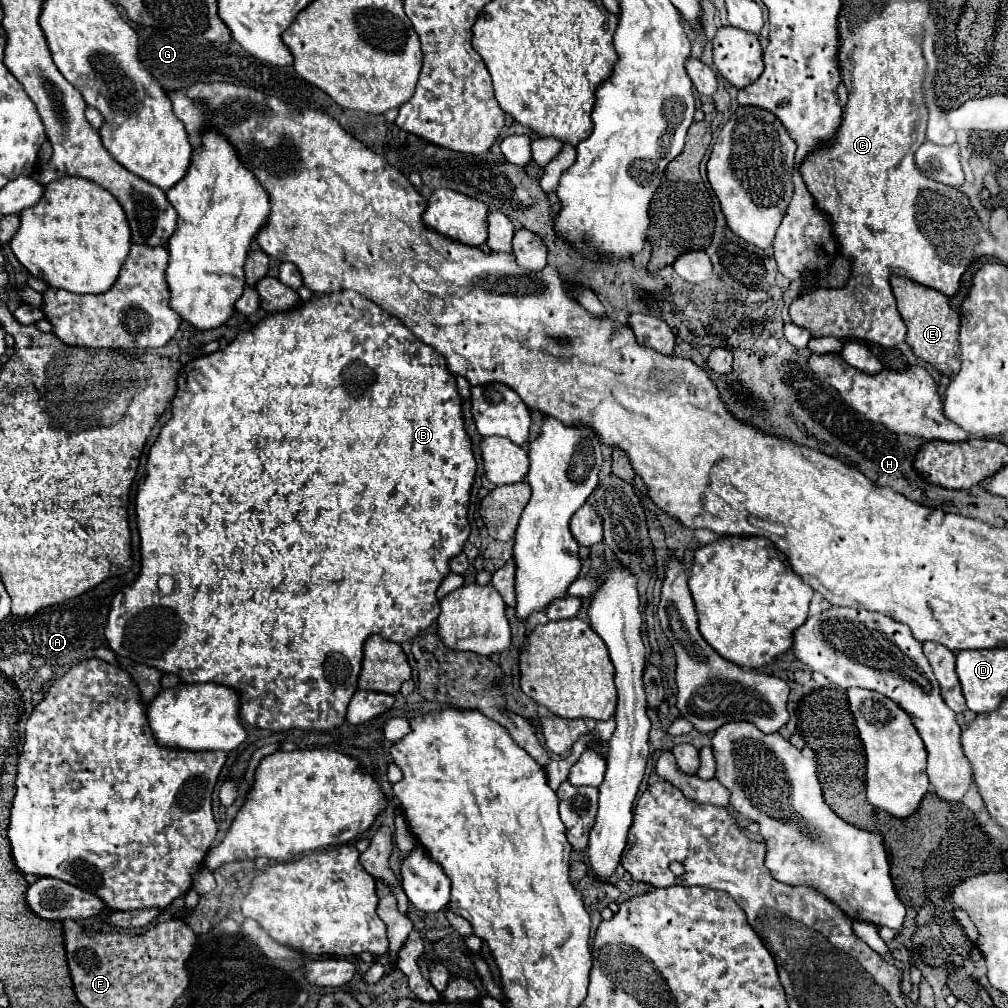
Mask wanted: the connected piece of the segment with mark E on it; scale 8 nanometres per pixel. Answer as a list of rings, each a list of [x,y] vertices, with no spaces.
[[[892,277],[892,291],[898,301],[898,311],[906,323],[906,343],[914,351],[914,355],[932,367],[936,367],[942,375],[954,377],[960,371],[960,343],[958,343],[958,329],[960,319],[958,313],[950,309],[948,297],[940,291],[930,287],[918,285],[904,277]]]

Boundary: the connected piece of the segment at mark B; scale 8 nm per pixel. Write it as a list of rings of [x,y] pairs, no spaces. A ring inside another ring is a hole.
[[[340,291],[340,293],[330,293],[330,295],[314,295],[310,301],[300,303],[296,309],[286,311],[286,313],[276,313],[264,317],[254,329],[248,333],[240,333],[226,349],[216,351],[212,355],[202,355],[198,359],[192,359],[186,363],[180,371],[178,377],[178,393],[172,399],[172,419],[162,427],[158,439],[150,447],[148,453],[148,463],[146,463],[146,475],[138,483],[138,493],[136,493],[136,515],[138,515],[138,531],[140,531],[140,553],[142,553],[142,567],[140,575],[136,581],[128,587],[122,589],[114,595],[112,605],[110,605],[110,615],[106,623],[106,639],[110,649],[120,655],[128,657],[136,663],[154,667],[164,673],[174,673],[180,677],[182,683],[194,685],[194,683],[216,683],[216,685],[226,685],[234,689],[240,697],[240,717],[260,729],[270,729],[270,731],[288,731],[288,729],[304,729],[304,731],[328,731],[336,729],[346,721],[346,709],[352,699],[352,695],[358,691],[358,673],[360,673],[360,663],[363,660],[364,641],[370,635],[380,635],[384,639],[404,643],[424,629],[430,627],[430,623],[438,617],[440,613],[440,601],[436,599],[436,589],[440,587],[442,579],[450,573],[448,559],[458,555],[464,547],[464,541],[470,535],[470,525],[466,519],[468,513],[468,501],[470,501],[470,489],[474,483],[474,473],[476,473],[476,461],[472,455],[472,445],[470,437],[464,431],[464,421],[462,421],[462,407],[460,407],[460,397],[456,389],[456,379],[448,371],[444,357],[434,351],[432,347],[420,343],[404,325],[396,323],[394,317],[380,309],[378,305],[366,299],[364,295],[356,291]],[[162,575],[170,575],[174,579],[174,589],[170,595],[160,595],[158,591],[158,579]]]

